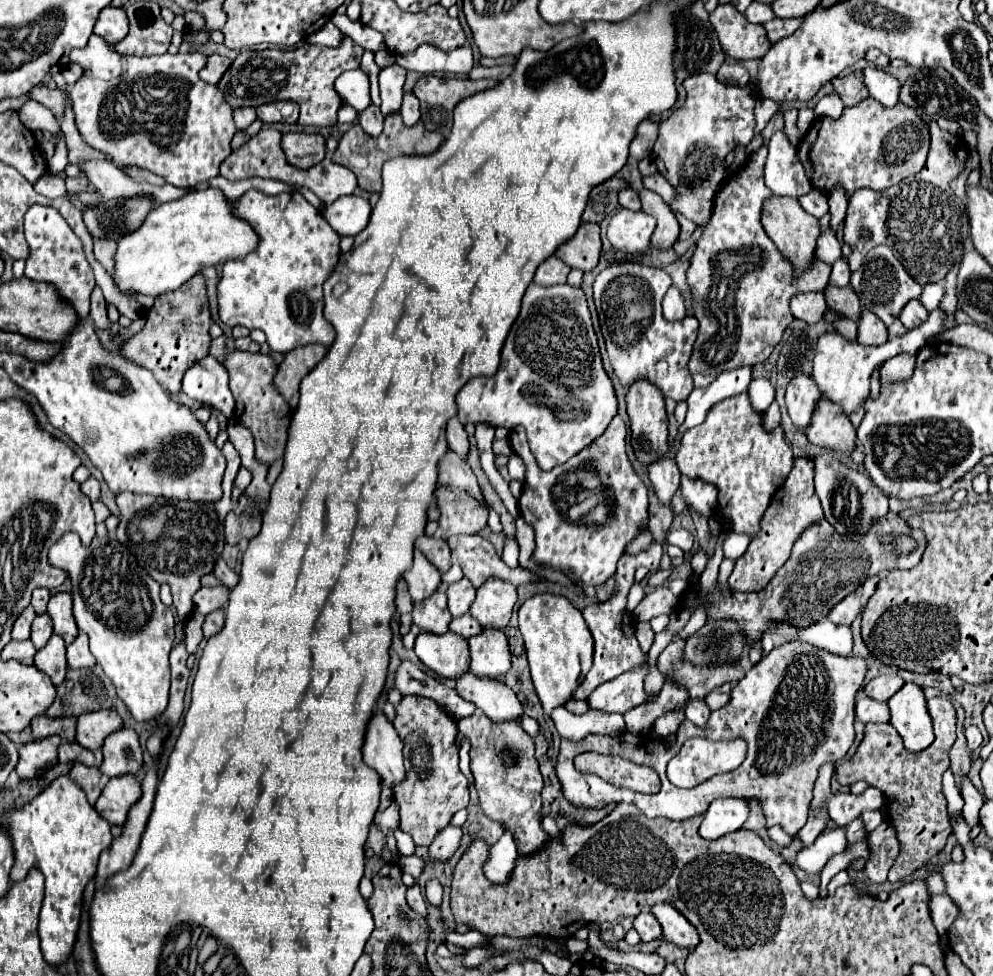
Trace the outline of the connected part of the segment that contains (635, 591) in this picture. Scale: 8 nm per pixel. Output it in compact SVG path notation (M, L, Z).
M635 582L631 587L627 597L627 610L632 612L643 599L643 587L640 583Z

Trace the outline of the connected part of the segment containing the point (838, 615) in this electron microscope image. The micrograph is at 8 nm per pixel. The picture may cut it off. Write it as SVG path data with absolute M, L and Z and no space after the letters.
M853 593L847 599L843 599L843 603L835 605L835 611L829 613L829 621L837 625L851 625L855 617L863 611L863 607L865 607L865 601L861 599L861 593Z

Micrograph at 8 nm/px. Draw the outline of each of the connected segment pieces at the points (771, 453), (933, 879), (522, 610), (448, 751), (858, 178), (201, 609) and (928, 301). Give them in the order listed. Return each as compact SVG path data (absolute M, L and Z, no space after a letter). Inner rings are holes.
M743 393L715 405L705 423L687 429L681 437L675 461L683 477L703 479L719 489L717 513L731 525L733 533L755 537L759 531L759 519L775 493L773 481L777 475L787 477L793 467L793 451L785 441L781 427L771 433L763 429L761 415L751 409L747 393Z
M931 873L927 879L925 879L925 885L929 887L929 895L935 895L935 893L943 893L945 891L945 885L943 885L943 879L939 873Z
M537 593L519 607L519 631L525 641L525 653L531 667L535 691L541 699L543 711L549 715L555 707L565 705L571 699L575 687L579 687L579 683L591 669L591 631L581 611L575 609L567 597L555 593Z
M405 695L401 703L395 707L393 725L400 739L404 743L403 755L407 777L403 783L393 787L393 799L399 805L401 815L401 831L409 833L415 845L429 847L435 835L445 829L455 811L466 808L469 803L469 781L459 769L459 748L455 745L457 736L456 722L445 713L433 699ZM423 735L427 743L431 743L431 771L421 779L411 769L411 749L415 746L415 739Z
M871 97L863 99L855 107L847 107L837 121L829 117L817 119L797 149L813 187L829 193L837 185L843 185L847 195L861 187L885 191L901 179L919 173L925 165L927 151L927 123L921 119L915 123L905 123L903 103L897 103L895 107L883 107Z
M219 585L219 587L201 587L197 593L195 593L195 611L201 613L201 615L209 615L211 611L217 611L217 609L225 609L225 603L227 603L227 597L229 597L229 589Z
M935 283L935 285L925 285L923 287L923 295L919 297L921 305L927 309L927 313L931 313L939 301L943 299L943 285L941 283Z

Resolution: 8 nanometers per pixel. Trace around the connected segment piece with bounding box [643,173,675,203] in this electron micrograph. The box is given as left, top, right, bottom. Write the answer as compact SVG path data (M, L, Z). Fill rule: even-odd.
M659 173L649 175L649 177L643 177L643 185L645 185L647 189L655 191L657 195L661 195L667 203L671 203L671 199L675 197L675 189L673 189L673 187L669 185L669 181L667 181L663 175L659 175Z

